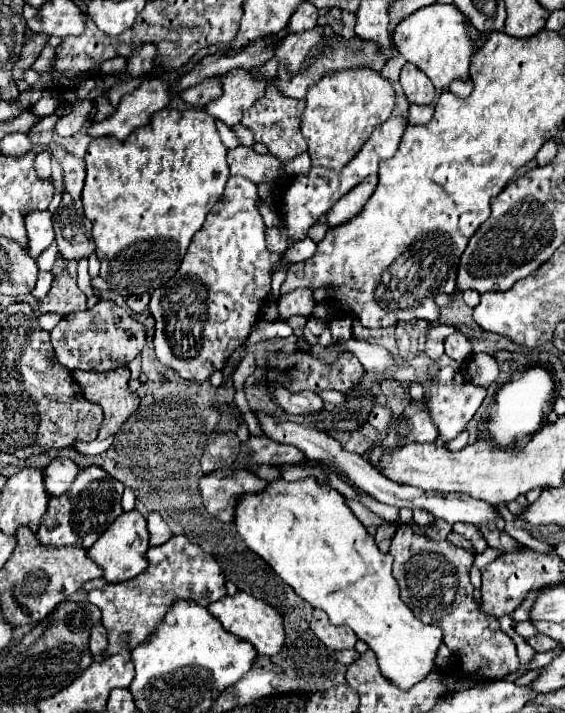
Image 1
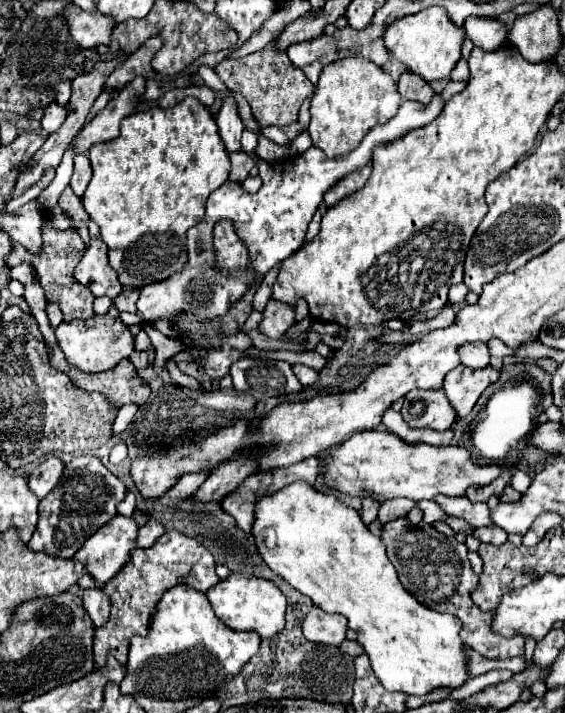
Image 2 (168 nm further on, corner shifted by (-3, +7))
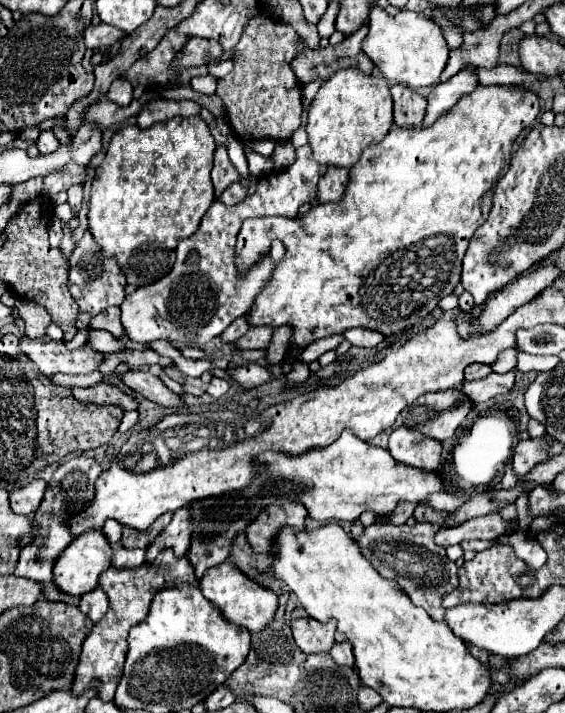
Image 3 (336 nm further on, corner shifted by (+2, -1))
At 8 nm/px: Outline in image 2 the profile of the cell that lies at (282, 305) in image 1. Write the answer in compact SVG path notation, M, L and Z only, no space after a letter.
M270 298L264 310L264 320L258 328L268 338L280 338L294 324L294 316L294 306L286 306L286 302L274 302L274 298Z

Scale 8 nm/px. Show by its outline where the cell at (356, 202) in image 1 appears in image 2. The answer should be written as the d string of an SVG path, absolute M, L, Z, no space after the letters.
M364 166L362 170L356 170L354 174L348 174L346 178L342 178L342 182L338 182L332 190L328 190L328 192L324 194L324 204L330 208L330 206L334 206L336 202L340 202L342 198L358 192L358 190L368 182L370 172L372 172L372 168L370 168L370 166Z

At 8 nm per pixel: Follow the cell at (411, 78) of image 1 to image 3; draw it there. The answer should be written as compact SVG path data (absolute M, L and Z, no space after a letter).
M393 86L391 88L391 96L393 96L393 116L395 116L395 124L397 126L419 126L425 118L425 108L427 108L427 100L415 92L409 90L409 86Z

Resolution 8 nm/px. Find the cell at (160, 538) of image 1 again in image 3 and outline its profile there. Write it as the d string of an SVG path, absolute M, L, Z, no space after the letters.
M121 544L113 546L113 568L139 568L145 560L145 548L137 548L137 550L129 550Z

